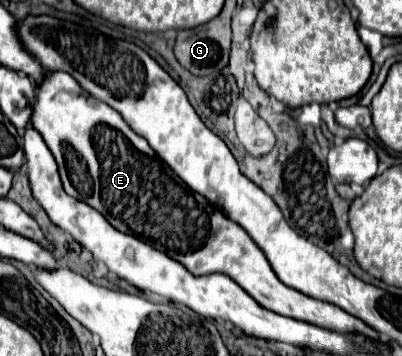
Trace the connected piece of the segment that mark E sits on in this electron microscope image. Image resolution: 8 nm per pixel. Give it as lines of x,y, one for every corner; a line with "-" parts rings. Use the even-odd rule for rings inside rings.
46,72
44,80
36,84
30,124
42,134
56,158
66,194
96,208
116,230
132,234
156,250
166,252
194,276
212,272
230,276
254,296
260,306
276,314
340,334
364,332
364,336
376,336
376,340
380,340
374,328
342,308
282,284
264,252
242,226
228,220
222,210
210,204
202,194
190,190
116,110
90,96
68,72
-
70,150
74,150
74,154
70,154

